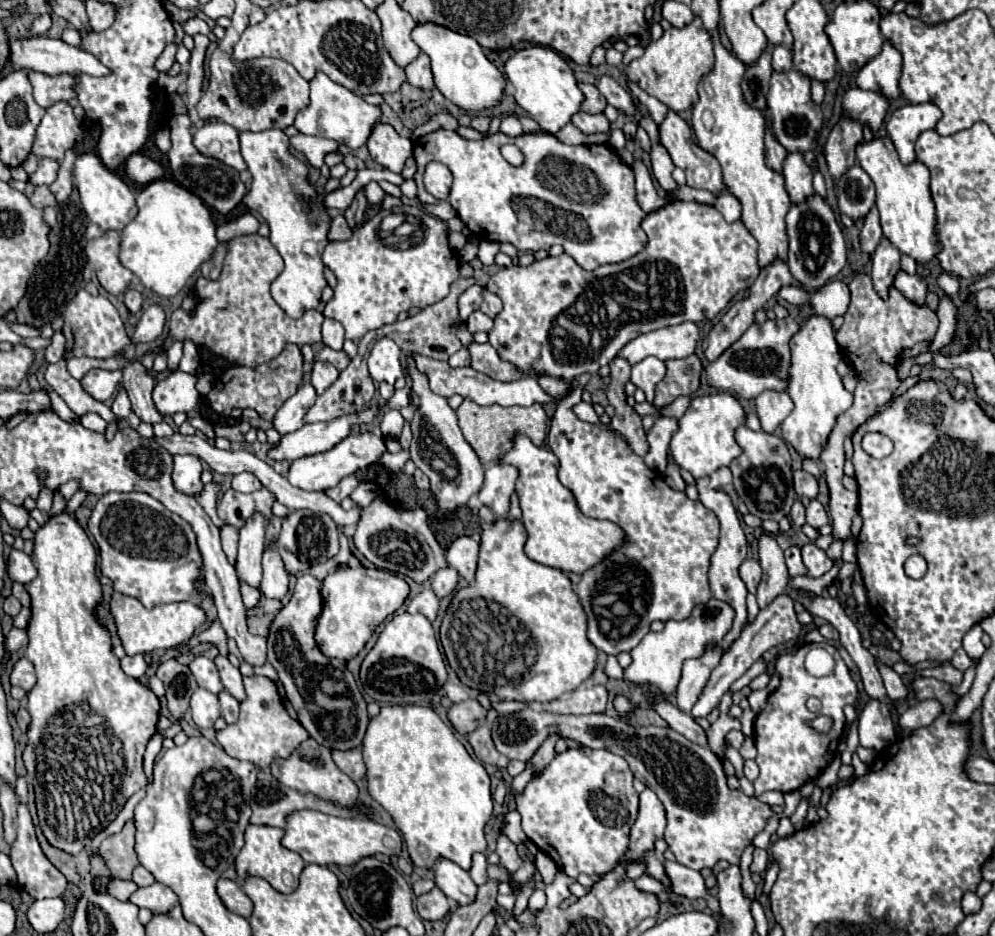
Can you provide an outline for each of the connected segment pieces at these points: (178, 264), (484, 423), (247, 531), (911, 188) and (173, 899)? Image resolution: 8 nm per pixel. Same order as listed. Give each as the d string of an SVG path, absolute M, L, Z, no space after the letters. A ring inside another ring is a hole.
M153 180L137 194L139 214L121 232L119 262L129 268L145 288L159 296L175 296L215 246L215 224L199 196L173 180Z
M463 400L463 404L457 408L457 420L459 420L459 428L465 436L465 440L471 444L471 448L479 456L481 464L495 462L501 454L511 450L515 436L519 436L519 434L531 438L531 442L535 446L541 446L547 436L547 414L545 414L543 406L539 406L539 404L529 406L529 408L523 408L523 406L503 408L497 404L495 406L477 406L471 400Z
M257 512L241 528L239 538L239 556L237 556L237 574L247 580L251 586L259 586L261 578L261 554L265 550L265 530L267 518Z
M889 136L873 138L869 142L859 142L855 154L857 154L857 164L869 174L869 178L877 188L875 204L879 208L881 228L885 238L889 238L895 248L915 258L919 264L929 262L941 250L941 246L935 238L935 206L931 202L927 166L919 160L903 164Z
M159 882L137 888L137 892L133 892L129 900L133 904L137 904L139 908L149 908L151 912L157 912L157 914L171 910L179 902L179 898L173 894L173 890Z

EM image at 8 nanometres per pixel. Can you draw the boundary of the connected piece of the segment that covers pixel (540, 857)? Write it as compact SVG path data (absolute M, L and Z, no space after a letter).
M539 850L539 852L537 852L537 856L535 856L535 866L537 866L539 874L545 874L545 876L543 876L543 878L545 878L545 882L553 882L553 880L555 880L557 866L555 866L555 862L553 862L547 854L543 854L541 850Z

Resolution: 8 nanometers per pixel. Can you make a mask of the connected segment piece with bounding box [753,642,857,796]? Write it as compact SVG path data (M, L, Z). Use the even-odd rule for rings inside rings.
M803 644L795 650L795 654L781 654L775 660L775 672L781 678L779 688L767 698L765 708L755 718L755 746L757 746L757 766L761 770L759 778L753 782L755 796L761 796L765 790L779 790L779 792L793 792L801 788L805 782L817 780L823 768L833 760L837 752L837 744L843 736L845 714L843 708L847 704L855 704L857 700L857 684L851 678L849 668L841 660L837 648L831 644L819 644L835 658L835 670L829 676L815 678L805 670L805 654L813 648L813 644ZM809 696L817 696L823 702L819 714L833 718L833 728L829 734L817 734L805 722L815 718L815 712L807 710L805 702Z

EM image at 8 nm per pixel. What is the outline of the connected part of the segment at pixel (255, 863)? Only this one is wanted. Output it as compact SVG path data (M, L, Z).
M249 824L245 830L245 846L235 858L239 880L243 880L245 876L259 876L259 878L265 878L275 890L283 894L291 894L299 886L299 874L305 868L305 862L297 852L291 852L285 846L281 846L283 836L285 836L283 828Z

